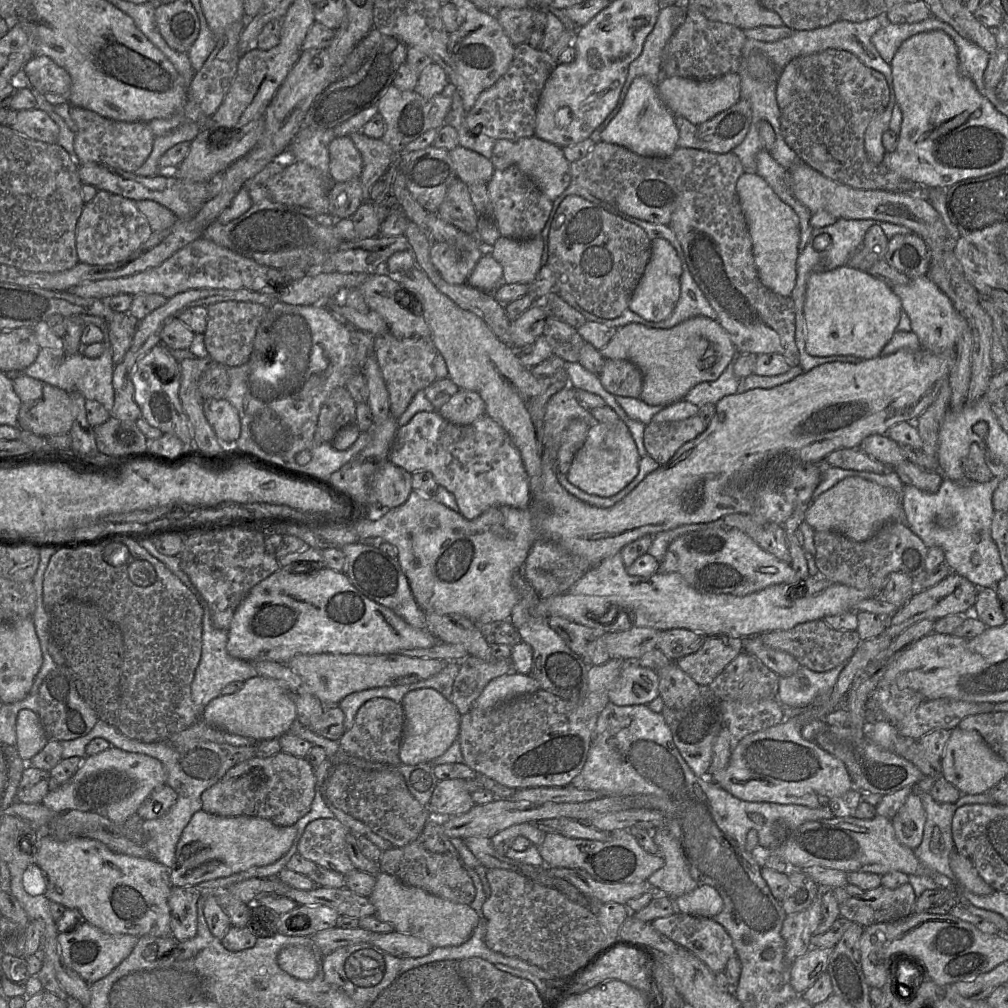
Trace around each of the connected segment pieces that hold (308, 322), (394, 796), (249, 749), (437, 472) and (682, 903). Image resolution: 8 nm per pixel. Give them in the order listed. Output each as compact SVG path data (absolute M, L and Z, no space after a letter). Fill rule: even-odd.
M280 301L274 303L269 308L269 311L267 312L267 314L265 315L265 317L257 328L256 336L254 339L253 351L249 361L241 366L227 367L227 374L230 384L225 399L229 401L237 410L241 423L241 431L237 441L235 441L235 443L226 443L224 445L224 449L232 449L236 457L258 460L260 462L293 474L308 476L328 485L330 475L335 471L339 470L346 463L350 462L353 458L355 458L369 444L372 437L371 431L360 432L360 435L354 442L354 444L344 451L336 450L332 447L331 443L322 443L319 446L314 446L313 437L316 431L319 414L323 404L325 403L326 399L329 397L331 392L337 387L345 387L349 378L355 372L361 371L363 363L369 356L374 356L374 337L365 332L356 330L344 320L342 320L340 317L338 317L335 313L333 313L324 304L294 305ZM303 450L310 450L311 459L307 464L299 465L296 463L296 456Z
M341 763L330 777L326 795L335 807L362 821L395 847L414 841L430 818L428 807L410 793L403 776L398 772L364 770Z
M98 720L92 730L80 738L62 741L62 759L85 758L86 747L95 738L103 738L111 746L127 752L141 753L159 760L167 772L166 784L177 793L173 806L161 817L144 820L142 828L147 836L144 847L151 858L169 870L176 865L176 846L184 828L194 813L202 809L201 794L219 781L226 772L242 761L256 756L257 743L246 746L233 746L227 743L198 741L194 744L173 744L168 742L143 743L123 735L116 726Z
M437 411L418 412L406 425L398 427L388 461L411 474L418 471L432 473L437 484L454 495L459 512L468 520L477 518L495 506L507 505L526 509L531 505L530 481L521 454L506 430L487 415L481 416L469 425L460 426L447 421Z
M703 885L676 900L678 913L712 918L723 908L719 892L711 886Z

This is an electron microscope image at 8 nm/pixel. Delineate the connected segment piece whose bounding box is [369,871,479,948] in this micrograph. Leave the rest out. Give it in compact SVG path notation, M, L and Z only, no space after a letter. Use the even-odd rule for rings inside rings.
M383 871L375 875L375 885L369 899L375 907L377 919L390 923L397 932L425 940L433 948L463 944L479 922L479 915L469 905L455 903L421 888L406 885Z

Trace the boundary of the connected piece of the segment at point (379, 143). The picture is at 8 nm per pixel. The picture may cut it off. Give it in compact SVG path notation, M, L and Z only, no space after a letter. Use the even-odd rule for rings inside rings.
M361 132L348 136L361 154L363 160L360 181L363 191L363 202L369 200L370 189L377 180L384 177L388 168L395 161L396 152L382 139L371 139Z

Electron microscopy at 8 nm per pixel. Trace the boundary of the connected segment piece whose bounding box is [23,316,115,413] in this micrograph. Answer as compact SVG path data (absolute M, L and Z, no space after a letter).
M90 316L85 318L85 323L91 323L98 326L104 333L106 347L100 357L88 358L84 356L82 352L74 355L67 355L61 350L42 348L33 364L26 368L23 373L68 393L78 392L83 395L86 400L95 400L99 402L111 413L115 405L115 395L112 382L114 363L112 346L107 338L107 322L100 317Z

